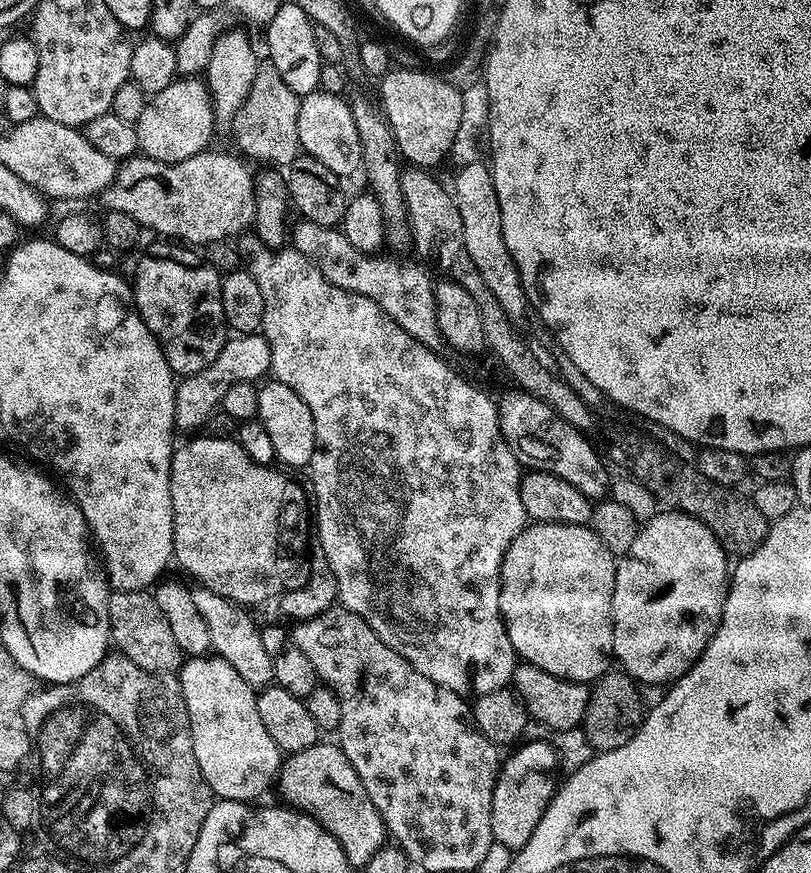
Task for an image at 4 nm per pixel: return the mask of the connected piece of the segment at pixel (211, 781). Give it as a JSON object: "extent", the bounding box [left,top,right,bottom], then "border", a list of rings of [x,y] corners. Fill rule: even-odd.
{"extent":[178,654,282,801],"border":[[[215,654],[185,659],[178,669],[182,694],[190,718],[190,730],[194,742],[194,758],[198,758],[198,770],[210,786],[213,797],[221,800],[255,801],[280,775],[282,753],[280,747],[266,734],[262,718],[258,718],[257,693],[222,657]]]}

